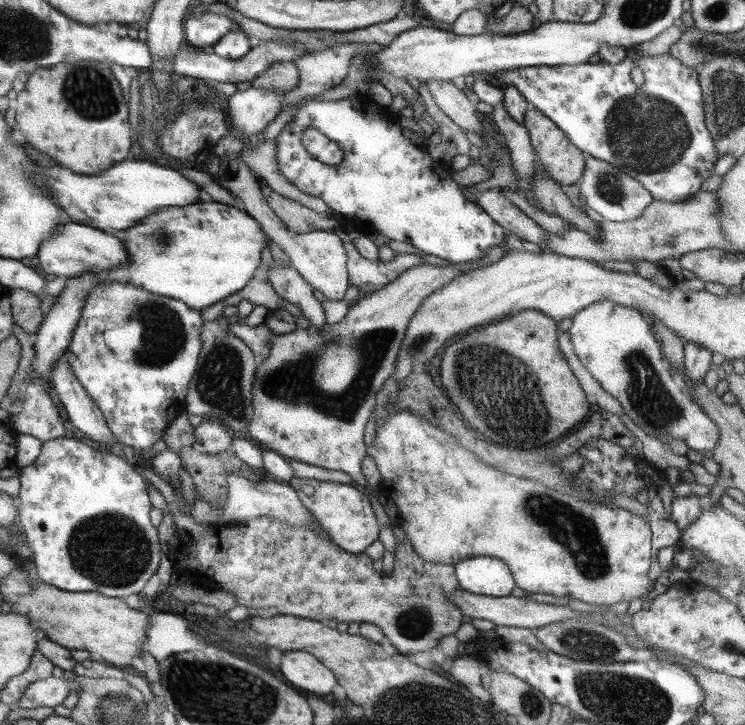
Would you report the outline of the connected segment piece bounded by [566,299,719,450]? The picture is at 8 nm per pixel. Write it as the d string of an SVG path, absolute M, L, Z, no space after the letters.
M601 299L581 309L579 313L571 318L571 326L566 333L572 344L574 354L579 362L597 380L605 393L619 402L619 406L627 417L631 418L637 429L647 436L653 436L661 442L668 439L684 441L689 449L709 450L717 444L717 424L713 423L705 412L701 411L688 394L683 394L681 388L675 386L673 378L669 376L669 370L661 362L659 356L660 346L655 344L655 338L641 314L635 309L625 308L619 303L609 299Z

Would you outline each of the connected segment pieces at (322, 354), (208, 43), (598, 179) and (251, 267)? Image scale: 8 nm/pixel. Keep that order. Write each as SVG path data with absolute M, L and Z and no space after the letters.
M492 246L485 256L473 260L477 265L472 265L470 268L468 265L470 262L450 263L446 266L428 265L422 262L419 266L401 273L383 288L357 300L338 323L326 323L323 328L295 329L287 334L272 334L268 340L269 354L267 358L258 360L255 369L251 392L253 417L249 427L245 429L245 436L250 441L265 444L267 450L280 454L286 460L291 459L309 466L325 468L331 472L340 471L347 474L369 491L367 497L369 502L373 502L377 522L381 526L390 526L392 516L383 511L375 490L370 489L365 478L361 476L361 466L359 466L363 456L366 456L363 432L369 420L367 416L371 414L373 408L373 396L385 380L392 376L396 354L400 350L408 320L414 315L420 302L459 273L497 262L503 256L501 250L500 246Z
M195 12L185 19L184 35L187 44L193 47L212 47L221 35L229 31L247 34L224 15L208 12Z
M585 156L583 176L577 180L578 194L585 200L585 205L605 221L627 221L641 216L652 203L652 196L630 175L623 174L612 164Z
M210 199L185 207L168 206L148 214L135 226L125 230L125 241L122 243L128 252L128 262L106 270L107 277L100 284L113 281L130 283L150 293L177 299L184 302L185 306L199 310L241 290L251 280L261 260L261 250L267 246L266 237L260 223L242 208L220 204Z

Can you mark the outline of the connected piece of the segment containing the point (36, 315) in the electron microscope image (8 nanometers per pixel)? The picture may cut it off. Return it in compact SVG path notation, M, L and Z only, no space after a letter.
M12 289L12 311L15 322L29 334L38 333L43 324L45 312L41 308L42 300L29 290Z

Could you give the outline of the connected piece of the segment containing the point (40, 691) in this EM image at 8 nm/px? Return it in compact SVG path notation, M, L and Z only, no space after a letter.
M51 676L45 678L45 680L35 682L25 691L22 699L15 707L40 708L40 706L47 706L53 708L57 704L61 704L69 690L77 692L78 688L77 676L70 680L65 680L63 676L62 678Z

